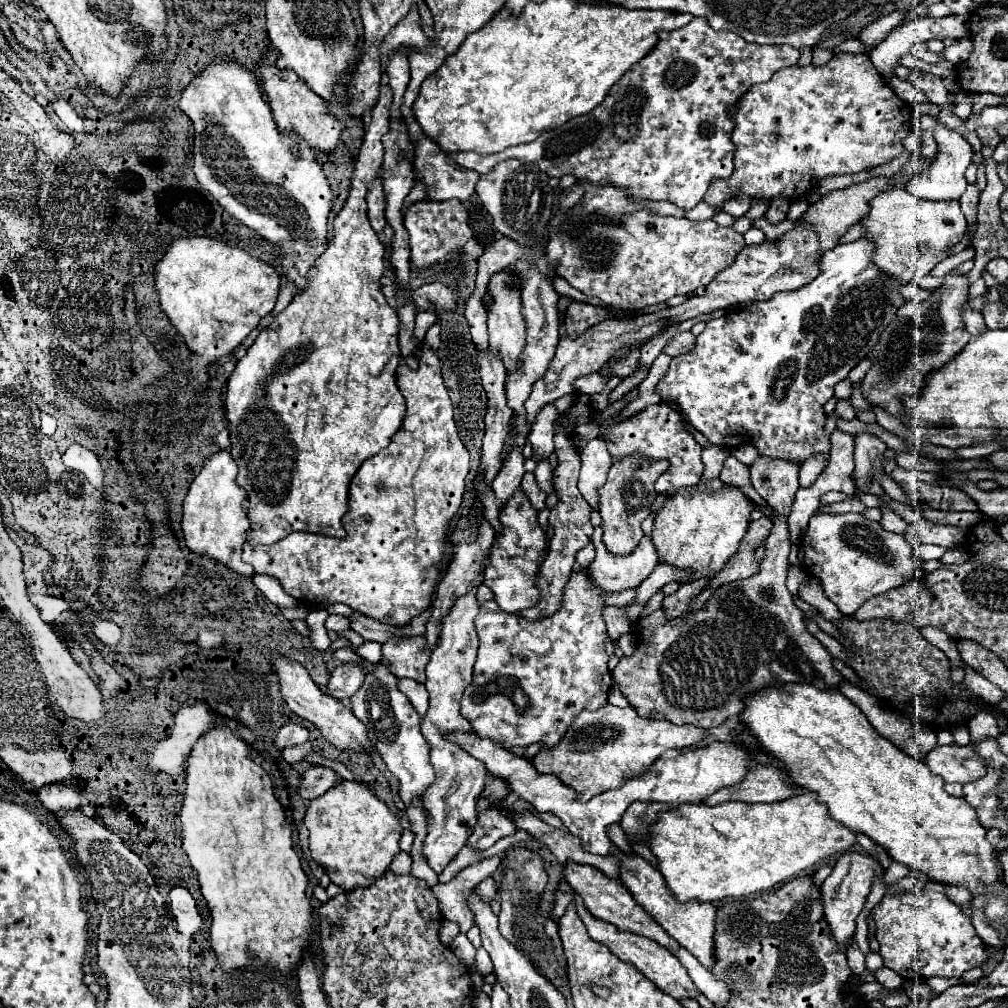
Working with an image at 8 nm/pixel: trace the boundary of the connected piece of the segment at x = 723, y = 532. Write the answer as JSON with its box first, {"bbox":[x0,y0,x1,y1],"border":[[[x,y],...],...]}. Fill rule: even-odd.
{"bbox":[651,486,753,580],"border":[[[725,486],[721,492],[701,492],[697,488],[683,488],[671,496],[657,512],[651,542],[661,562],[691,572],[691,580],[713,578],[721,566],[737,552],[743,540],[753,502],[735,486]]]}

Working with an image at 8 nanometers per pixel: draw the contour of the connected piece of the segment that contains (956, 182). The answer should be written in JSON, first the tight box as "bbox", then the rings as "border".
{"bbox":[907,124,973,200],"border":[[[943,124],[937,126],[933,136],[937,140],[937,160],[933,162],[933,166],[929,170],[925,170],[917,178],[913,178],[907,184],[907,190],[911,194],[915,194],[917,198],[925,198],[925,200],[959,200],[967,188],[965,170],[969,166],[969,160],[973,158],[973,148],[961,134],[947,130]]]}

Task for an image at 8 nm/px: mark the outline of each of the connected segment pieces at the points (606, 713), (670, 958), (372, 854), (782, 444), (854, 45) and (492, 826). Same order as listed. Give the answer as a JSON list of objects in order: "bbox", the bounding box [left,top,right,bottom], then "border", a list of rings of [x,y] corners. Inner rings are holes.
[{"bbox":[533,704,707,800],"border":[[[605,704],[601,710],[581,712],[555,748],[541,750],[533,758],[533,766],[543,770],[543,774],[555,774],[563,784],[577,790],[579,800],[587,800],[595,794],[621,786],[625,778],[643,774],[663,752],[695,746],[705,736],[707,732],[697,726],[677,726],[669,720],[639,716],[633,706],[619,708]]]},{"bbox":[575,894,699,1000],"border":[[[575,894],[575,904],[577,904],[577,914],[579,914],[579,918],[583,920],[583,924],[587,926],[589,936],[591,936],[595,942],[607,946],[609,952],[615,954],[621,962],[633,964],[645,978],[649,978],[649,980],[651,980],[657,988],[661,988],[665,994],[671,994],[671,996],[677,998],[677,1000],[679,1000],[679,998],[695,998],[695,996],[699,994],[697,986],[695,986],[693,980],[689,978],[689,974],[687,974],[687,970],[683,968],[683,964],[681,964],[669,950],[665,950],[661,944],[657,944],[655,940],[649,940],[649,938],[645,938],[645,936],[637,936],[637,934],[633,934],[633,932],[619,932],[613,924],[603,922],[603,920],[597,920],[595,916],[589,914],[589,910],[583,906],[581,896],[577,896],[577,894]]]},{"bbox":[303,780,403,892],"border":[[[345,780],[333,786],[323,796],[309,802],[303,822],[309,830],[313,860],[323,866],[331,882],[345,892],[371,886],[389,870],[393,858],[401,852],[399,838],[403,828],[399,826],[399,816],[393,814],[367,784]]]},{"bbox":[659,238,905,466],"border":[[[859,238],[855,242],[847,242],[847,244],[839,244],[835,246],[833,250],[825,252],[821,262],[819,262],[819,268],[821,268],[821,274],[809,282],[807,286],[795,290],[795,292],[779,292],[775,294],[771,300],[765,300],[765,302],[753,302],[749,306],[745,306],[743,310],[735,312],[735,314],[727,314],[723,318],[717,318],[717,320],[709,320],[707,322],[707,328],[703,334],[697,336],[697,344],[691,352],[687,354],[681,354],[677,358],[671,360],[671,366],[669,366],[669,372],[665,374],[665,378],[659,382],[659,392],[661,392],[661,398],[663,402],[669,402],[673,406],[677,406],[687,422],[699,430],[711,444],[717,444],[717,446],[723,446],[723,448],[735,448],[739,444],[753,444],[759,452],[759,456],[767,456],[767,458],[773,458],[773,460],[789,460],[797,466],[801,466],[809,456],[815,456],[815,454],[829,454],[829,434],[825,432],[825,402],[833,396],[833,386],[847,378],[847,374],[873,350],[873,346],[879,342],[879,336],[881,332],[893,322],[897,310],[905,304],[905,298],[901,294],[901,288],[905,286],[903,282],[897,282],[897,278],[889,278],[889,274],[877,270],[877,266],[873,264],[873,254],[875,254],[875,246],[873,242],[869,242],[867,238]]]},{"bbox":[833,38,863,54],"border":[[[851,38],[851,40],[835,46],[833,54],[839,54],[839,52],[861,52],[861,50],[863,50],[863,44],[857,38]]]},{"bbox":[467,810,515,852],"border":[[[483,810],[479,812],[477,824],[471,830],[471,836],[467,838],[467,846],[483,852],[487,848],[491,848],[499,838],[509,836],[515,832],[513,822],[509,822],[509,818],[501,812],[501,810]]]}]

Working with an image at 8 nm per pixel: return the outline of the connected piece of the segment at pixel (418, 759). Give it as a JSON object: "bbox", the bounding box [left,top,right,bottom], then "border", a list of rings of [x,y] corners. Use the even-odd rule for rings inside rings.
{"bbox":[351,664,435,806],"border":[[[377,664],[377,670],[373,674],[367,674],[363,686],[351,696],[351,704],[353,714],[367,726],[369,740],[385,760],[389,772],[399,778],[399,796],[403,804],[411,806],[415,800],[423,802],[423,794],[435,778],[433,766],[429,762],[429,744],[419,730],[421,716],[415,712],[405,694],[397,690],[397,678],[389,672],[387,666]]]}

